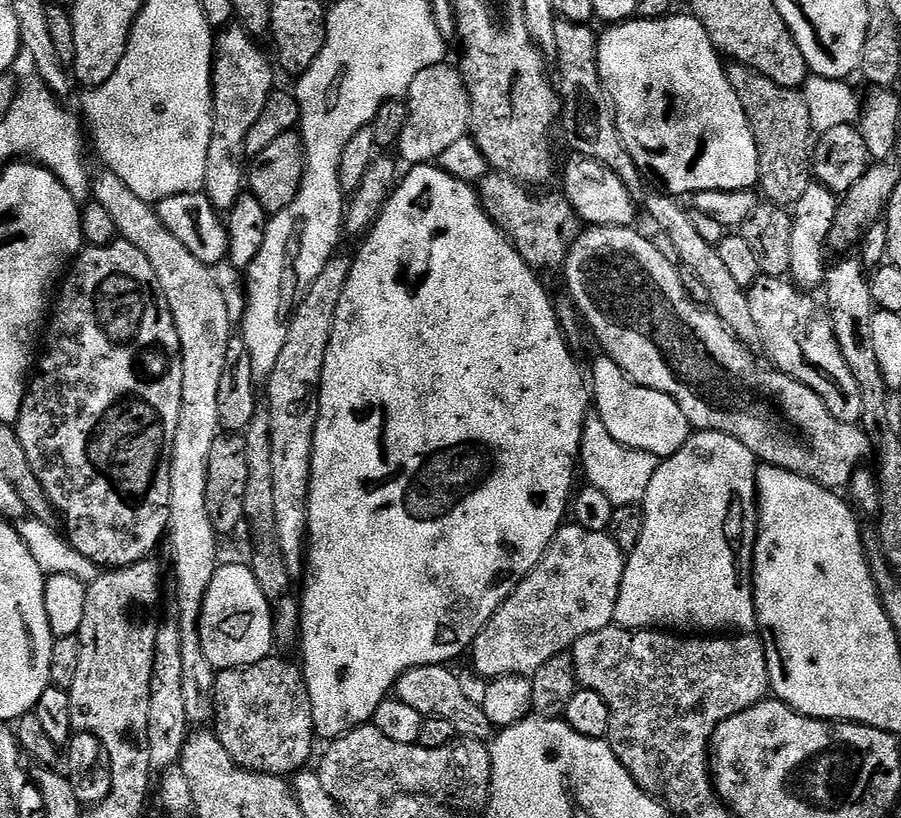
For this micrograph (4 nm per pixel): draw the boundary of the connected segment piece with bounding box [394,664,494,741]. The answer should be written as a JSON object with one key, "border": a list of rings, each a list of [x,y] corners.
{"border":[[[431,664],[406,670],[396,683],[395,699],[406,702],[408,706],[414,706],[414,710],[418,710],[423,717],[446,718],[461,737],[487,741],[494,732],[490,718],[486,718],[486,714],[475,699],[471,700],[464,693],[463,682],[458,677],[452,676],[450,669],[451,667],[442,664]]]}

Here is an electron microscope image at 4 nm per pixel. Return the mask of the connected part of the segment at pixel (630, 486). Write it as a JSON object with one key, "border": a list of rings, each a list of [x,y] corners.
{"border":[[[592,414],[585,420],[578,457],[582,476],[588,479],[585,481],[591,487],[602,490],[602,494],[606,494],[606,498],[610,498],[610,502],[617,508],[628,504],[639,505],[643,501],[650,486],[650,478],[654,478],[660,462],[659,456],[614,442],[614,438],[610,438],[610,430],[606,430],[599,416]]]}

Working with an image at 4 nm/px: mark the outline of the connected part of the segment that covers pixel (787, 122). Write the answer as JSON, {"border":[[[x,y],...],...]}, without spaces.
{"border":[[[729,63],[726,71],[730,86],[734,86],[734,94],[738,94],[738,102],[742,102],[742,110],[746,110],[746,118],[752,127],[758,150],[758,188],[762,196],[764,191],[763,199],[781,206],[796,205],[798,198],[802,198],[814,183],[814,133],[803,91],[778,86],[778,82],[770,82],[770,78],[745,64]]]}

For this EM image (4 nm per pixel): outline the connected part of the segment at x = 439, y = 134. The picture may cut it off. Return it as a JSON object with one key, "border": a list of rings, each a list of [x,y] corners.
{"border":[[[445,62],[426,67],[411,83],[406,100],[408,105],[406,127],[402,130],[399,142],[396,145],[396,151],[401,156],[399,156],[399,159],[408,163],[408,166],[439,161],[447,147],[451,147],[453,143],[458,142],[459,138],[469,135],[471,131],[472,103],[470,102],[469,90],[465,86],[463,73],[455,65],[450,66],[450,64]]]}

